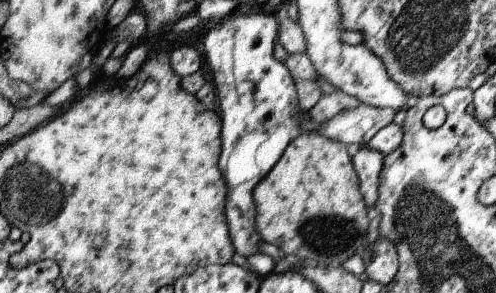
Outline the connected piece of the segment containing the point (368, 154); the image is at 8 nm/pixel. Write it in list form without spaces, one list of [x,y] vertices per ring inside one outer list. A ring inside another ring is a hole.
[[[361,146],[352,161],[359,176],[359,187],[362,189],[368,209],[374,207],[378,199],[379,173],[383,166],[382,152]]]

